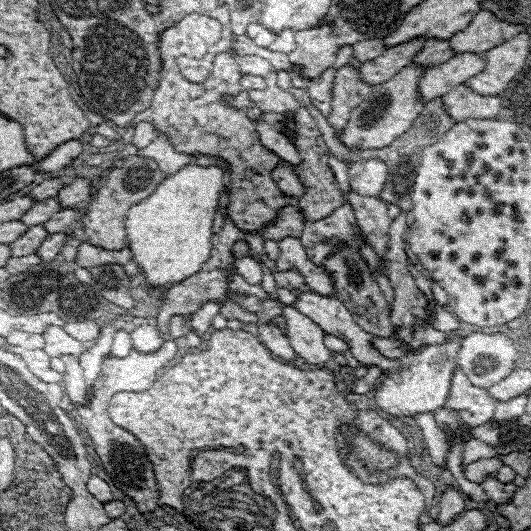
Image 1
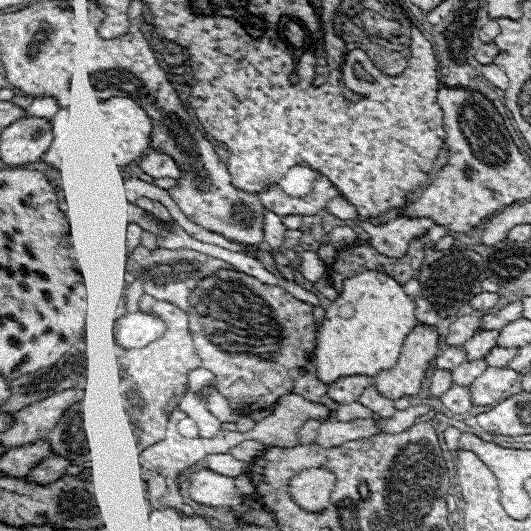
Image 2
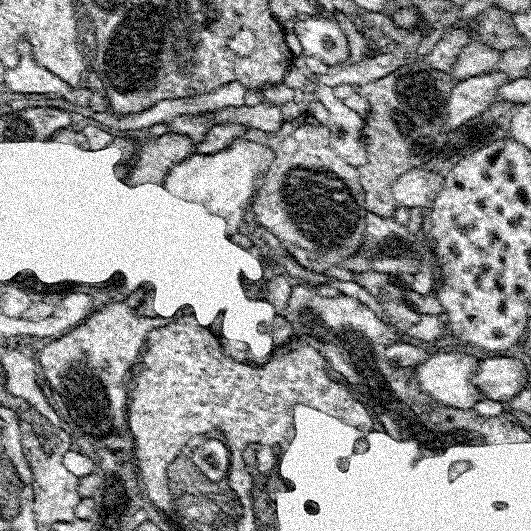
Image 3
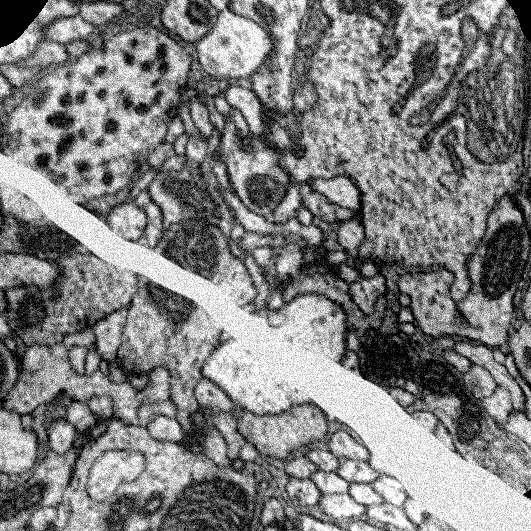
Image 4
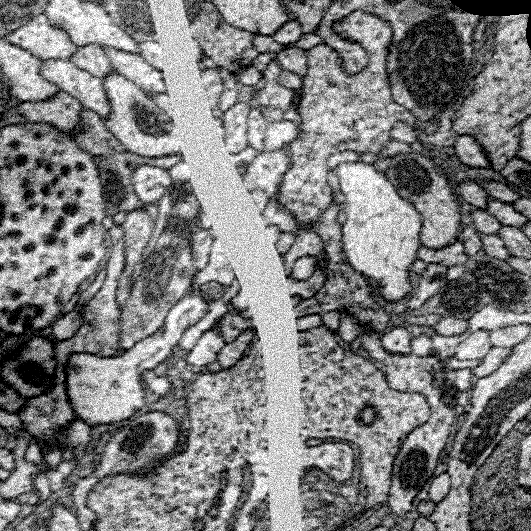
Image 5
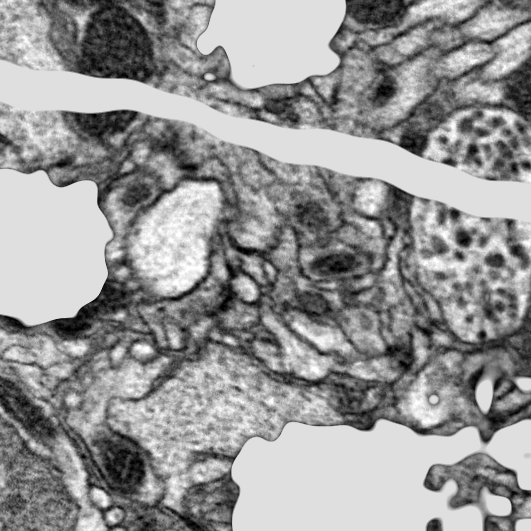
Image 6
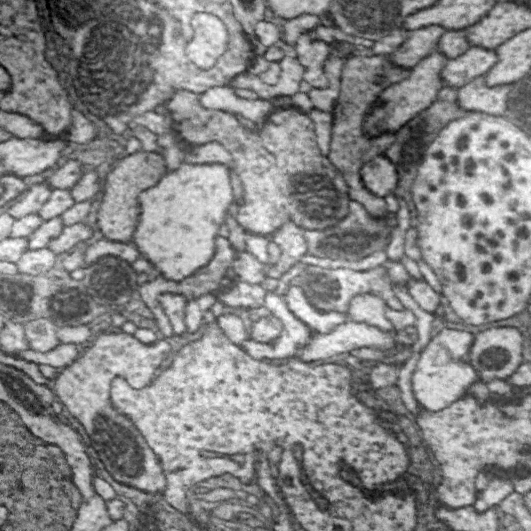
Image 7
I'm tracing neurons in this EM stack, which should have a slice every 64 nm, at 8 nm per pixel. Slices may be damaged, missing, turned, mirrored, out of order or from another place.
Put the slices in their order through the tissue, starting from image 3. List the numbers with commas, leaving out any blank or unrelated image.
3, 2, 4, 7, 6, 1, 5

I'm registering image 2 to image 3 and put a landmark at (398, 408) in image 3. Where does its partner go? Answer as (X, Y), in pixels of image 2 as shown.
(159, 113)

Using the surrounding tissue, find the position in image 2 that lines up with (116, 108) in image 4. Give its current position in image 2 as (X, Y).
(28, 252)

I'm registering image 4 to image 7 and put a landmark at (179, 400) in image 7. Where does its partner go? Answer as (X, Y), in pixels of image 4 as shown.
(435, 233)

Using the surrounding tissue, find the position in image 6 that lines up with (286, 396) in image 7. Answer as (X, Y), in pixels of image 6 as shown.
(283, 410)

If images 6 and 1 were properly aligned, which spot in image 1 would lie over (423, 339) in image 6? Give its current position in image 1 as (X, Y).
(427, 320)

